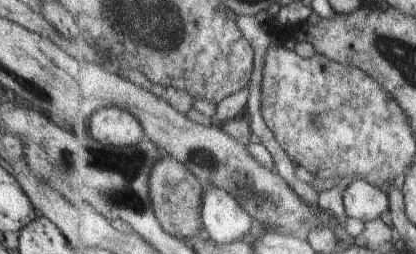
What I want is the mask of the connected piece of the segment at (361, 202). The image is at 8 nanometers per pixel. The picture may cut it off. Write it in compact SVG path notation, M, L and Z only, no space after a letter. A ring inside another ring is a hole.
M354 179L344 191L345 209L349 217L359 218L363 221L371 221L380 218L387 210L391 210L392 203L388 191L381 191L377 184L366 179Z

